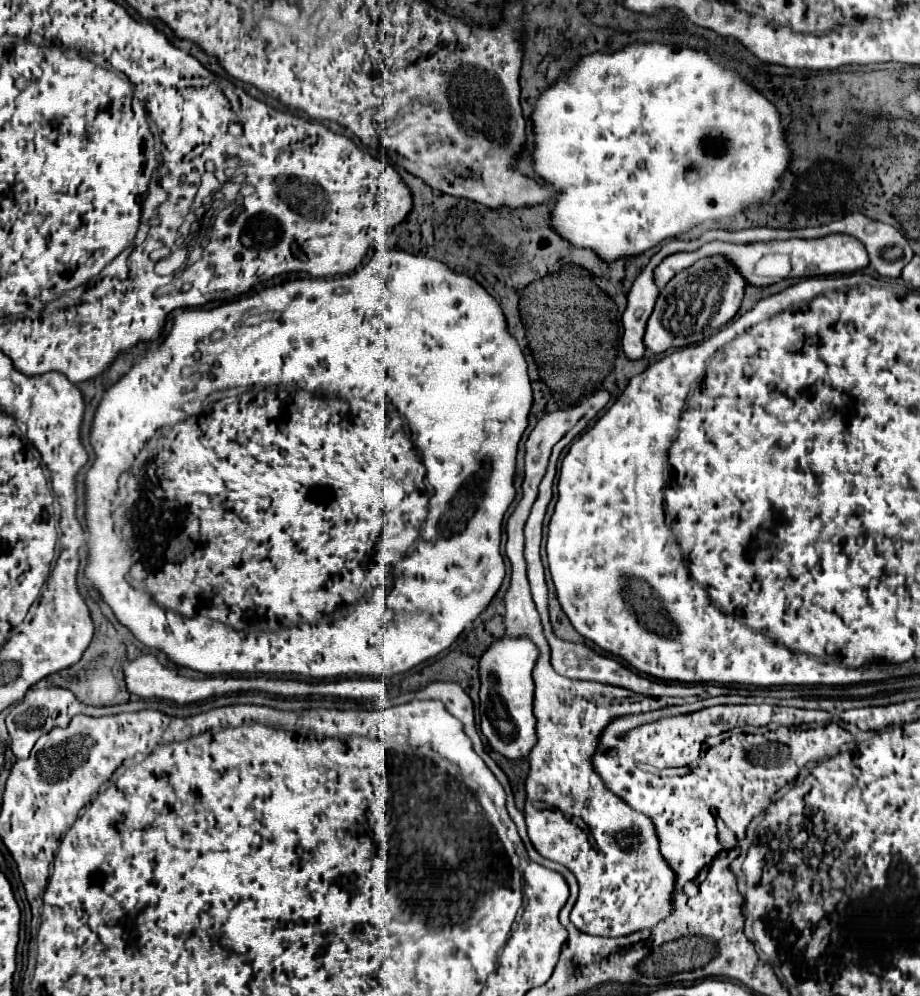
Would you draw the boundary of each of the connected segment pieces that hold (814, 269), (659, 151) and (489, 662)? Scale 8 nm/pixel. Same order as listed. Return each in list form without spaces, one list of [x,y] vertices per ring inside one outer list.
[[[834,233],[820,239],[788,239],[788,241],[768,241],[768,243],[724,243],[724,241],[710,241],[702,245],[696,251],[682,251],[668,255],[664,263],[660,263],[654,271],[656,287],[662,289],[676,273],[688,269],[696,259],[708,257],[708,255],[724,255],[740,267],[740,273],[750,285],[766,287],[776,281],[782,281],[784,277],[816,277],[816,275],[844,275],[844,273],[856,273],[868,267],[868,253],[866,247],[852,235],[846,233]]]
[[[634,43],[634,45],[628,45],[626,49],[622,51],[616,51],[612,55],[600,55],[600,53],[594,53],[594,55],[588,55],[584,59],[578,61],[578,65],[574,67],[574,71],[570,73],[568,79],[560,79],[560,83],[556,83],[554,87],[550,87],[548,91],[544,91],[540,95],[540,99],[536,101],[536,111],[532,115],[532,121],[534,121],[534,133],[536,133],[536,151],[534,151],[534,169],[536,173],[552,187],[556,187],[556,205],[552,209],[552,225],[562,233],[562,237],[570,239],[572,245],[576,247],[586,247],[586,249],[594,249],[598,251],[598,255],[604,259],[604,261],[616,261],[618,257],[632,257],[632,255],[638,255],[638,253],[644,253],[646,249],[652,249],[656,247],[660,241],[668,239],[668,237],[676,237],[678,233],[682,231],[688,231],[690,227],[702,223],[702,221],[714,221],[714,219],[720,219],[720,217],[728,217],[732,213],[738,213],[740,209],[752,205],[752,203],[762,203],[762,201],[768,201],[772,197],[772,191],[778,187],[778,177],[784,173],[784,169],[788,167],[788,147],[784,143],[784,129],[780,127],[780,117],[776,115],[776,107],[772,103],[768,103],[768,99],[764,99],[764,95],[760,95],[754,87],[748,87],[746,81],[740,79],[740,75],[732,69],[724,69],[722,65],[714,63],[706,53],[702,51],[690,51],[690,49],[680,49],[680,51],[674,51],[672,53],[672,47],[668,45],[660,45],[660,43]]]
[[[502,637],[480,659],[480,729],[492,751],[510,761],[528,761],[530,751],[536,745],[536,717],[532,713],[532,667],[536,659],[536,645],[524,637]]]

